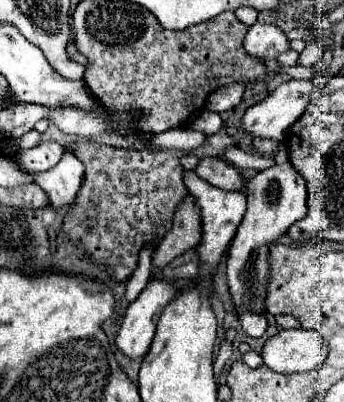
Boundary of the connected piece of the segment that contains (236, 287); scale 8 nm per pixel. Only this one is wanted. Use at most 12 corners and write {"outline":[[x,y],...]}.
{"outline":[[281,144],[247,184],[227,284],[249,336],[267,330],[269,246],[307,214]]}

